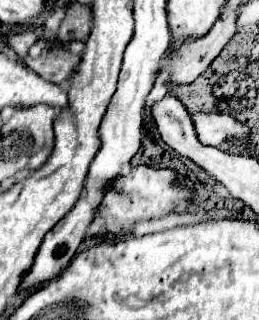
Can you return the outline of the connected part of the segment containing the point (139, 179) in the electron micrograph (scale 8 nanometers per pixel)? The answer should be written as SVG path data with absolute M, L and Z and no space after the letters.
M137 166L137 168L131 168L127 176L121 176L115 180L115 186L105 194L97 210L97 216L105 216L105 228L111 234L129 234L133 232L135 224L141 220L163 218L169 212L175 212L175 204L181 200L187 200L189 196L191 196L191 190L185 190L175 184L173 170Z

